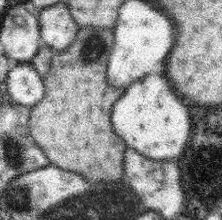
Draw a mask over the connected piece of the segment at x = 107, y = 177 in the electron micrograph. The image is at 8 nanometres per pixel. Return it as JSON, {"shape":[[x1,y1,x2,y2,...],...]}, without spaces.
{"shape":[[80,28,76,39,52,58,50,69,43,75,44,97,30,110,29,133,44,155,47,155,49,163,79,173,90,183,124,180,123,155,127,145,113,130,111,111,113,103,124,93,125,88,108,85,105,74,113,45,113,29]]}

